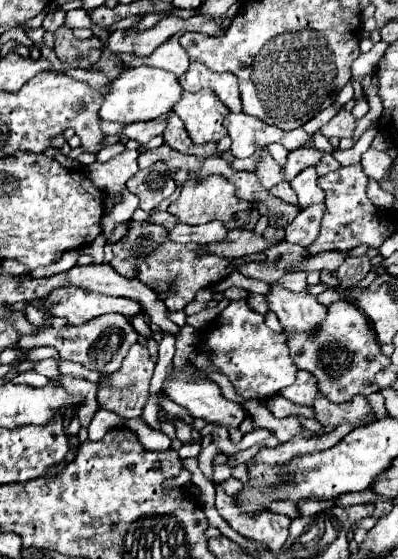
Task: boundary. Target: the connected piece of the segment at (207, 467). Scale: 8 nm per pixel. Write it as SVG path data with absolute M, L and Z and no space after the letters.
M209 444L209 446L205 446L205 448L201 450L201 454L199 454L199 468L201 468L201 472L205 474L205 478L213 478L213 458L215 458L217 454L219 454L219 452L217 452L215 444Z

